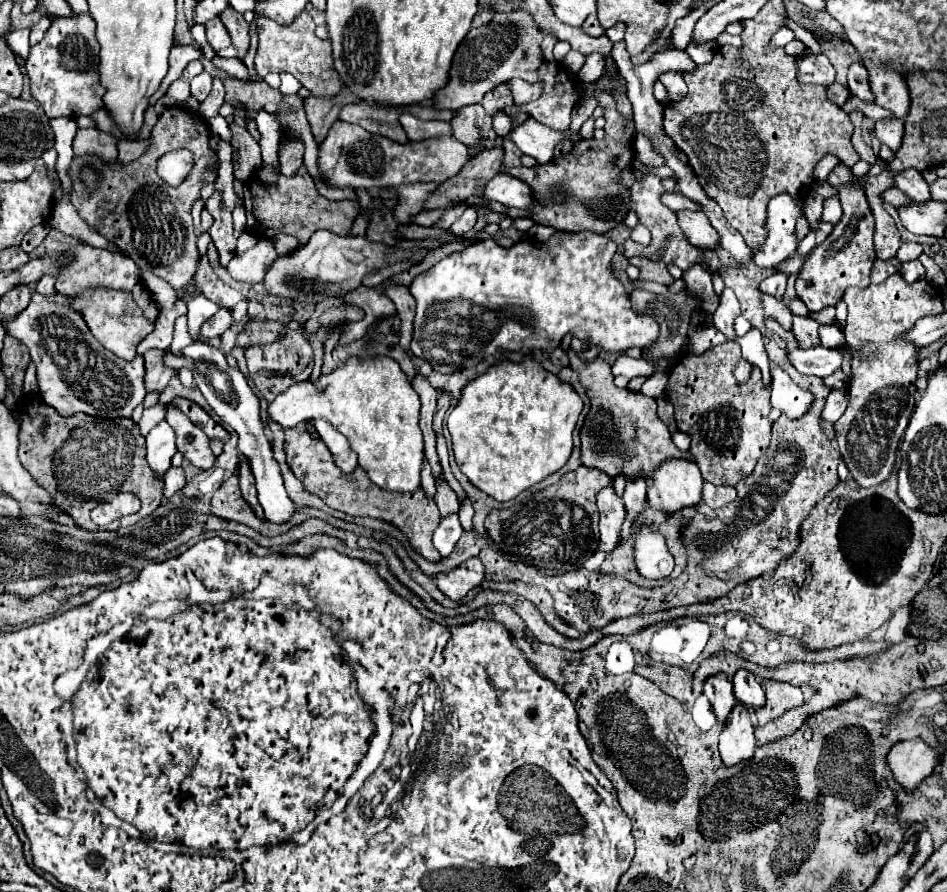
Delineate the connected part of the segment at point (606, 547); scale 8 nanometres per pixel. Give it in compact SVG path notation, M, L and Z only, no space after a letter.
M605 488L597 496L597 508L599 508L599 548L609 554L621 540L621 524L625 520L625 508L623 500L613 492L611 488Z

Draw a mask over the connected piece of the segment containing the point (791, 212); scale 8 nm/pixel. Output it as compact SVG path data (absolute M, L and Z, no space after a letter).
M787 194L771 198L767 206L767 240L761 250L753 250L755 264L761 268L777 268L797 248L795 222L803 214L803 200L791 200Z

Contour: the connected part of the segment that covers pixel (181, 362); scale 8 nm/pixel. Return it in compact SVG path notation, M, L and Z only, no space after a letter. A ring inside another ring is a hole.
M203 340L193 342L193 344L197 344L197 350L205 350L205 354L189 354L189 348L191 348L191 346L187 346L187 348L181 352L181 356L175 356L171 350L167 350L165 356L163 356L163 364L165 364L167 368L175 370L175 372L179 372L181 368L189 368L189 370L193 372L195 386L203 392L203 396L205 396L207 404L211 406L211 410L213 410L225 424L229 424L229 426L239 434L239 444L237 444L237 448L239 448L239 452L247 458L249 468L251 468L251 472L253 472L253 476L255 476L257 496L259 496L259 504L261 504L261 508L263 508L263 512L265 512L265 518L267 518L269 522L273 522L273 524L285 524L285 522L289 522L291 516L293 516L293 512L295 512L295 504L289 500L289 496L287 496L287 492L285 492L285 486L283 486L283 478L281 478L279 466L277 466L277 462L273 460L271 444L269 444L269 440L267 440L267 436L265 436L265 426L263 426L261 416L259 416L259 400L257 400L257 396L255 396L253 390L249 388L245 376L243 376L237 368L231 368L231 366L227 364L227 360L225 360L225 356L221 354L221 350L217 350L215 346L211 346L211 344L203 342ZM209 348L213 350L213 354L207 354ZM199 360L209 362L211 366L215 366L217 370L221 370L221 372L227 376L229 388L231 388L229 398L223 398L223 396L209 384L209 380L207 380L203 374L199 374L199 370L197 370L197 362L199 362Z

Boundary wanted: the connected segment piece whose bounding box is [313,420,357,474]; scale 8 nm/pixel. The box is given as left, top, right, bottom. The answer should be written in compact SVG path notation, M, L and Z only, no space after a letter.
M313 420L313 426L321 434L325 446L329 448L329 452L331 452L335 464L341 468L341 472L351 474L357 468L357 456L351 450L347 438L341 432L337 432L335 428L331 428L331 424L327 420Z

